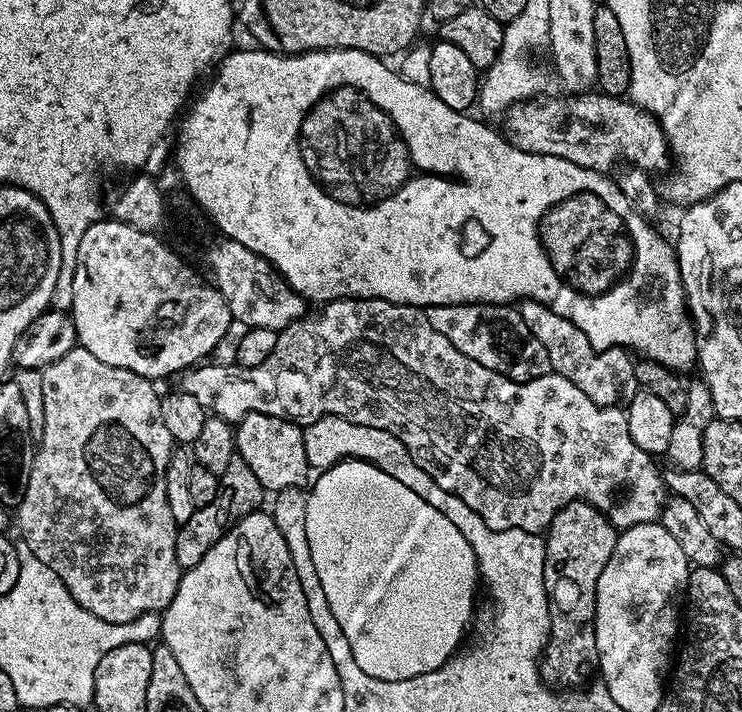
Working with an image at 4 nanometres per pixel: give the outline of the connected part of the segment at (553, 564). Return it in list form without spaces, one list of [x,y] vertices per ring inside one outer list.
[[[577,502],[575,504],[568,504],[565,508],[559,508],[554,514],[554,518],[550,522],[550,526],[546,529],[546,539],[544,542],[544,589],[548,595],[548,613],[552,619],[552,630],[548,634],[548,643],[542,653],[540,661],[540,678],[549,685],[557,686],[556,684],[568,684],[564,686],[580,686],[589,679],[588,675],[593,675],[594,669],[597,667],[598,661],[596,659],[596,587],[598,586],[598,574],[602,574],[606,562],[610,562],[610,554],[614,554],[614,546],[616,545],[616,537],[618,529],[608,521],[604,515],[601,514],[593,506],[593,504],[585,504]]]

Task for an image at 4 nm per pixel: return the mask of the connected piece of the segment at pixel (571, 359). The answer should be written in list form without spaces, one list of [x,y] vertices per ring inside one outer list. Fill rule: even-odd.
[[[537,300],[519,301],[518,307],[522,314],[522,322],[526,322],[530,334],[542,342],[542,347],[550,358],[552,371],[556,372],[566,382],[574,382],[590,402],[607,408],[627,406],[638,391],[635,380],[635,363],[633,357],[623,348],[602,348],[590,346],[590,338],[574,326],[562,314],[554,314],[550,306],[546,306]]]

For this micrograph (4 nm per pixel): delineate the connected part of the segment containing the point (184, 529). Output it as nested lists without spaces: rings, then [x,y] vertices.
[[[233,456],[230,466],[226,466],[226,470],[220,475],[220,489],[214,502],[197,508],[196,513],[190,518],[190,522],[177,527],[176,553],[181,569],[187,570],[198,566],[198,562],[202,562],[206,550],[210,550],[210,546],[214,546],[214,542],[218,542],[218,538],[227,534],[229,528],[237,520],[257,511],[263,505],[260,503],[264,499],[266,499],[264,488],[258,482],[257,476],[250,470],[250,466],[246,466],[246,462],[241,456]]]

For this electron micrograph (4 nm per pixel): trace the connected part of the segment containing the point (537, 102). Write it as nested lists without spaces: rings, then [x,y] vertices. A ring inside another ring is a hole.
[[[599,90],[568,94],[563,97],[565,100],[548,95],[518,100],[504,113],[502,132],[514,147],[530,154],[566,158],[566,162],[574,162],[574,166],[605,174],[613,171],[616,160],[629,160],[632,163],[629,165],[649,174],[663,173],[669,167],[670,153],[664,131],[652,115],[631,100],[607,96]]]

